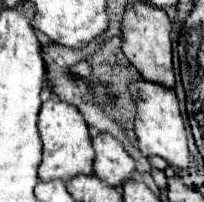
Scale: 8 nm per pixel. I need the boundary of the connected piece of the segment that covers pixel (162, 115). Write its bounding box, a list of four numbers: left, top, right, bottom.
[130,81,188,167]

